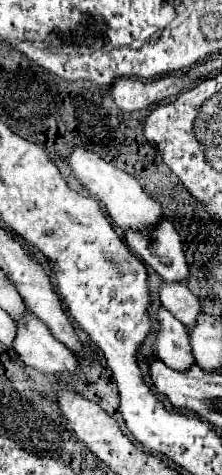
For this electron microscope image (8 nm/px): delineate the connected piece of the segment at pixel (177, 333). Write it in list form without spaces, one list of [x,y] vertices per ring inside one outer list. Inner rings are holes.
[[[159,307],[157,313],[159,331],[155,335],[155,355],[167,367],[175,371],[185,371],[193,361],[189,353],[189,339],[185,335],[185,325],[177,321],[165,307]]]

